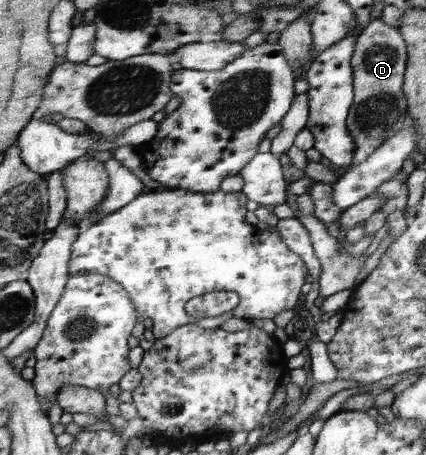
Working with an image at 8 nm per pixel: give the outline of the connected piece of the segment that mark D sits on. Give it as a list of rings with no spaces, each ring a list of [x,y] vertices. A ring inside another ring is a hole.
[[[376,17],[362,29],[357,38],[352,56],[353,65],[353,107],[350,109],[349,134],[357,146],[354,162],[343,168],[346,172],[365,162],[378,146],[388,138],[400,133],[408,115],[408,100],[404,92],[405,70],[408,68],[408,44],[398,27],[390,26],[384,19]]]

